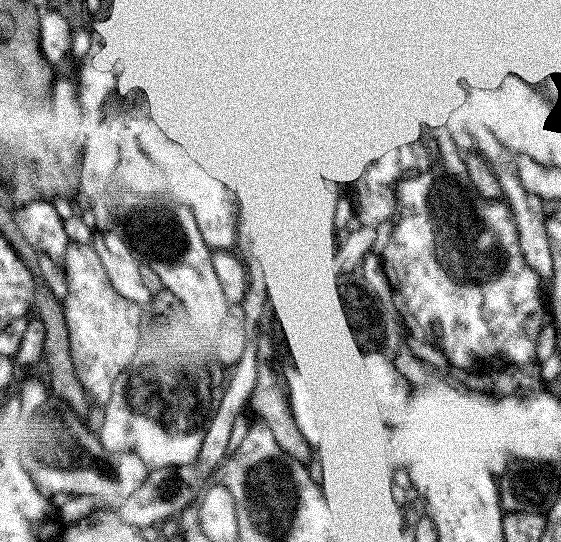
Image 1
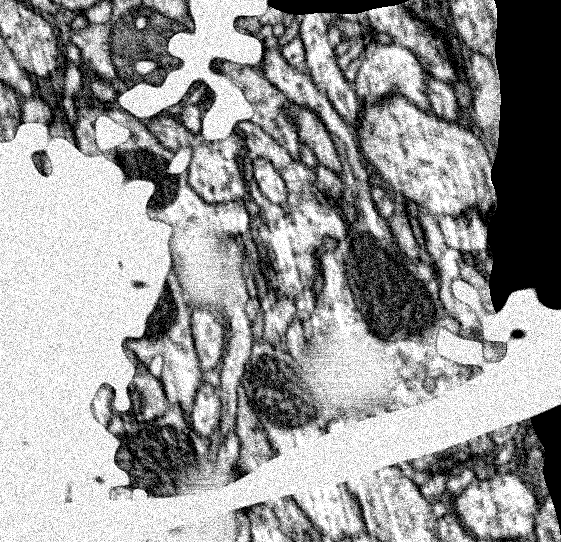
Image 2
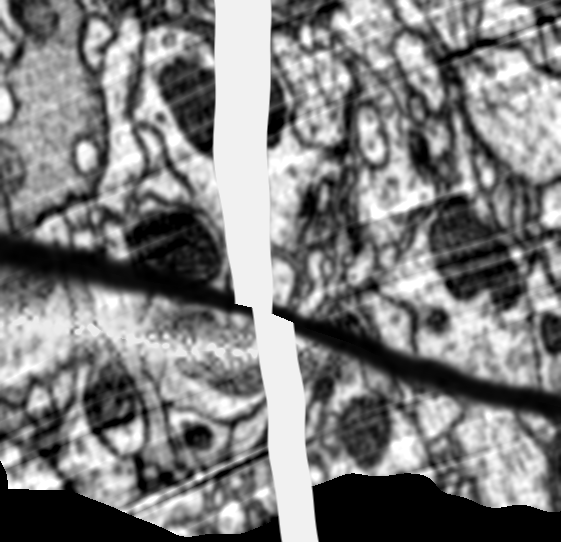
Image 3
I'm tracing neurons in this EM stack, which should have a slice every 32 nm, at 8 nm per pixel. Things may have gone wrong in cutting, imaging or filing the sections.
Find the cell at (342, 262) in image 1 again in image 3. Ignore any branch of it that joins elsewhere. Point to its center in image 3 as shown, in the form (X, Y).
(365, 262)

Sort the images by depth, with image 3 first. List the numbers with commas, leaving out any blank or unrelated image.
3, 2, 1

